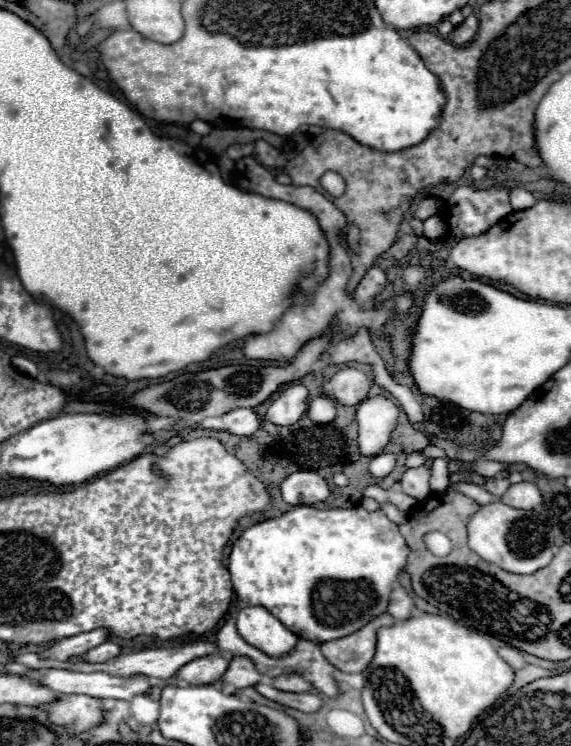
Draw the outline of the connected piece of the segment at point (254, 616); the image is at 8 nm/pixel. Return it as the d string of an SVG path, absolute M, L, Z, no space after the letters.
M245 606L239 610L237 632L247 644L269 656L283 656L297 642L297 636L289 632L267 608L261 606Z

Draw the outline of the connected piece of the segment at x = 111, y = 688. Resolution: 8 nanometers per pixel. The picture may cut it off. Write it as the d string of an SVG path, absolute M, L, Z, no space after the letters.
M35 670L25 674L33 682L49 686L57 694L87 694L93 698L131 700L137 694L151 694L149 676L109 676L107 672L71 672L71 670Z

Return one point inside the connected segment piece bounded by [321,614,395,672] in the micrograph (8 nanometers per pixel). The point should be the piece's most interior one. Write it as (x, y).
(350, 654)

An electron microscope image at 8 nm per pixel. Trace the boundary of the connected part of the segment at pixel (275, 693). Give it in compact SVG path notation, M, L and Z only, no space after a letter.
M257 684L255 686L259 694L263 694L269 700L275 700L287 708L295 708L301 712L317 712L323 708L325 704L325 696L321 696L319 692L303 692L303 694L291 694L291 692L281 692L273 686L267 684Z

